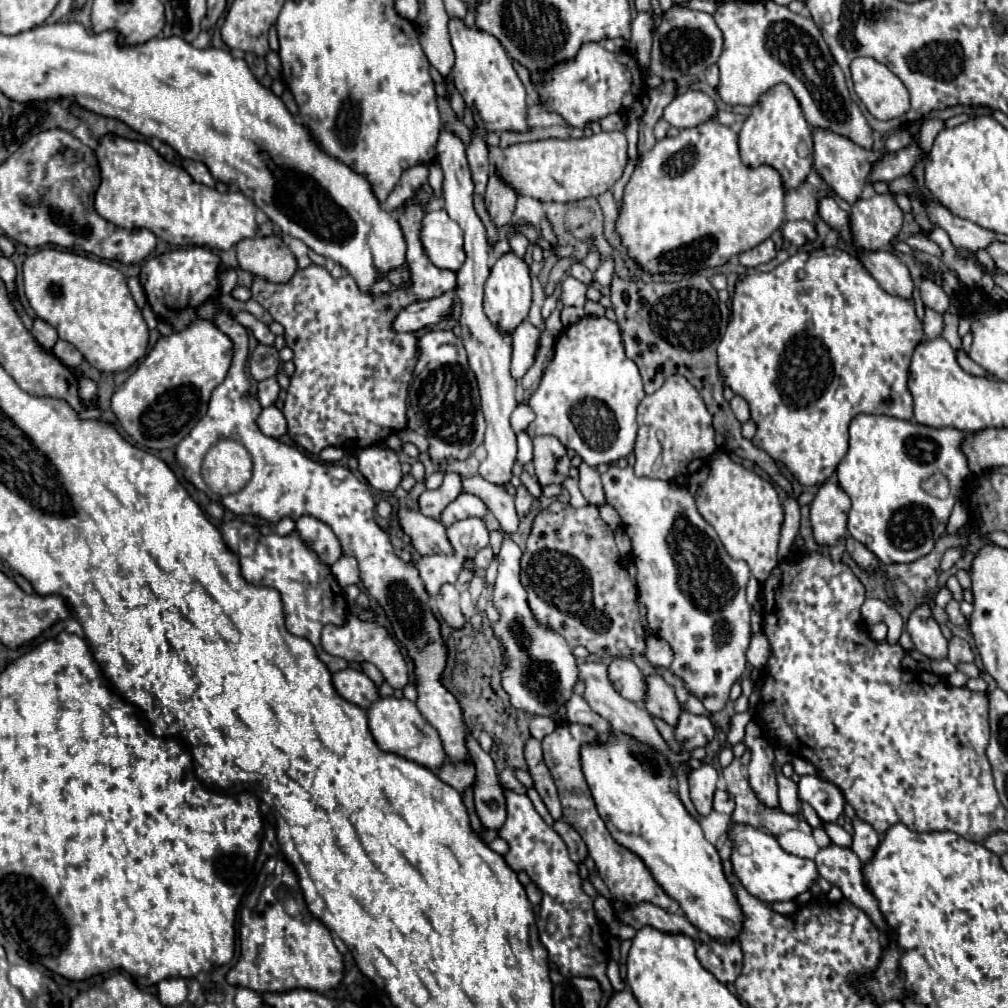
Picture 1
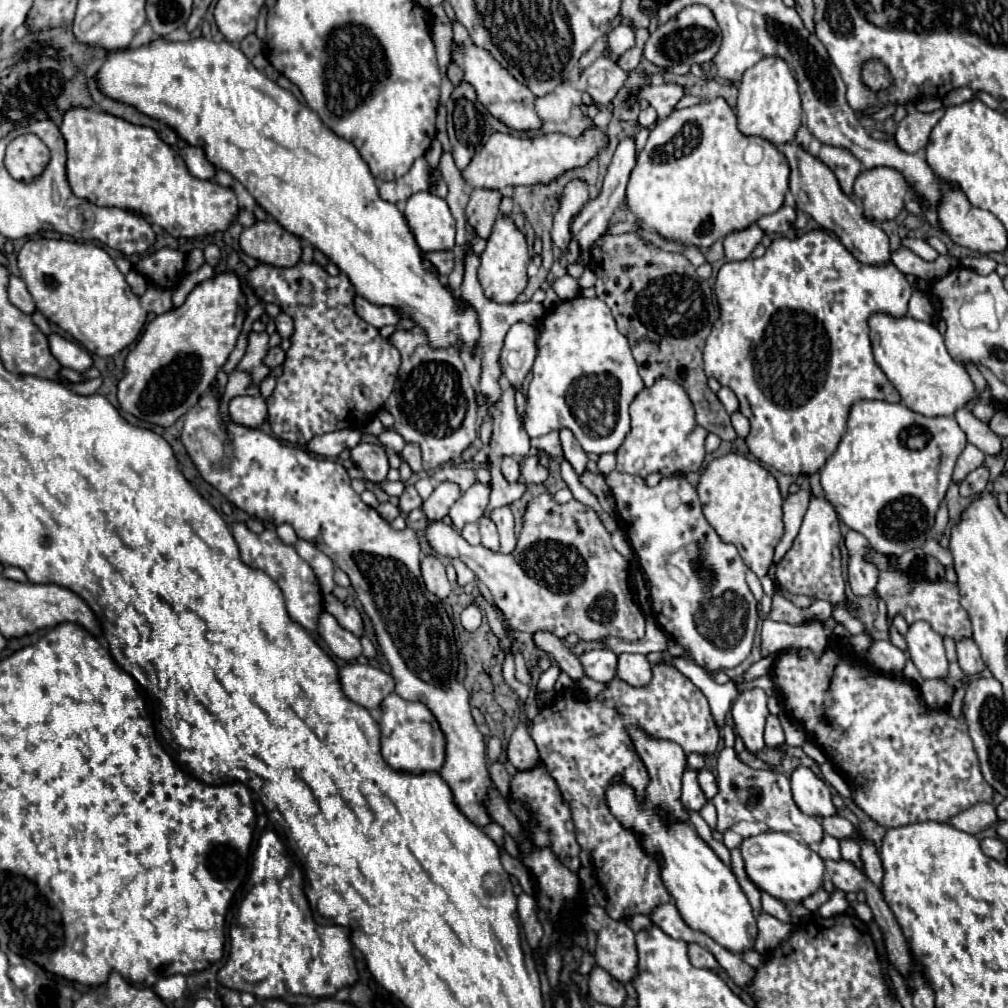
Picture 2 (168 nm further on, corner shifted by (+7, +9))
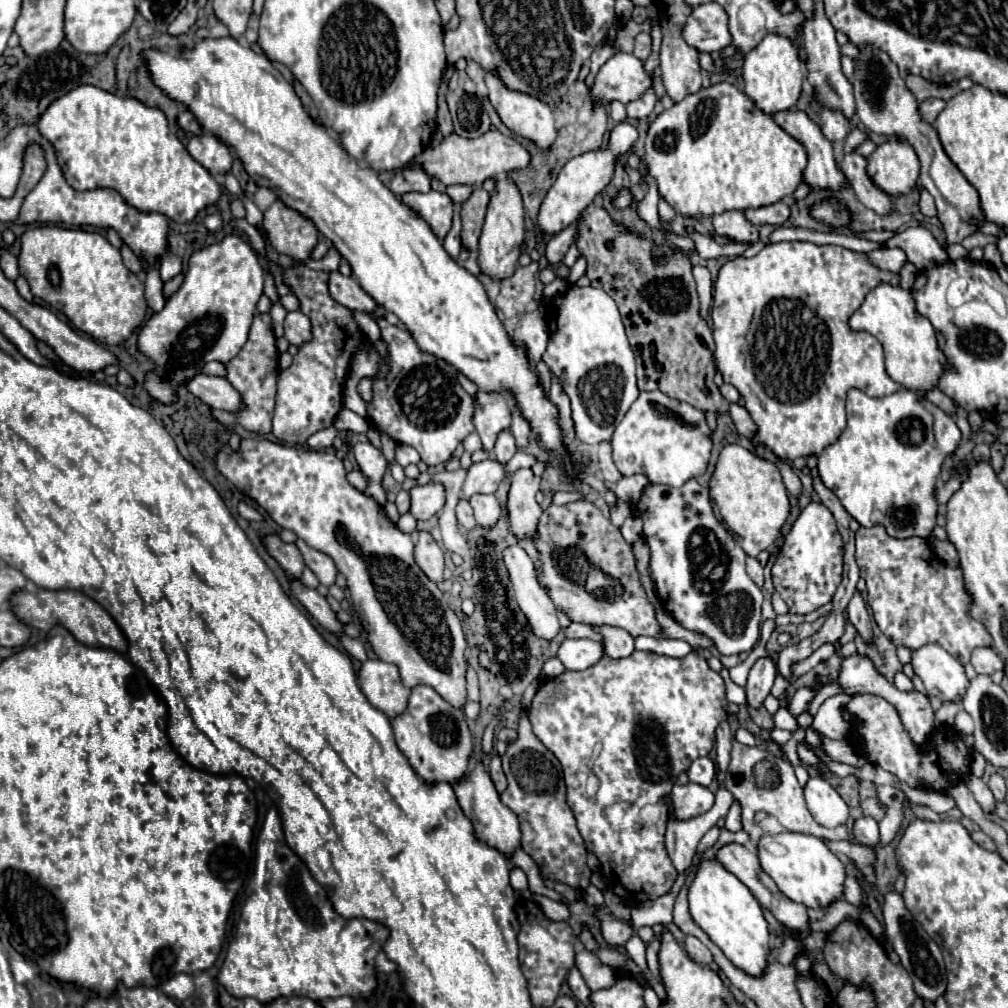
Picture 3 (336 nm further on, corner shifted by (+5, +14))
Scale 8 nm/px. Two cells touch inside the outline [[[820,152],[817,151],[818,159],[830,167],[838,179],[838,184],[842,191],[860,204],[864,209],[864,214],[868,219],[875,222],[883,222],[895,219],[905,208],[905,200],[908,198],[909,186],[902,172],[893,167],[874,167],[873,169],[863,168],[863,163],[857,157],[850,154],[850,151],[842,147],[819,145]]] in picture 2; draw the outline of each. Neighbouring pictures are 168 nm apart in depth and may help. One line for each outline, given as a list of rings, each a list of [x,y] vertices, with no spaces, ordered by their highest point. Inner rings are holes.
[[[819,145],[817,151],[818,159],[830,167],[838,179],[838,184],[846,195],[853,196],[853,185],[858,174],[863,171],[863,163],[857,157],[850,154],[850,151],[842,147]]]
[[[880,166],[873,169],[863,168],[855,179],[852,198],[863,207],[868,219],[883,222],[895,219],[904,210],[908,192],[909,186],[902,172],[893,167]]]

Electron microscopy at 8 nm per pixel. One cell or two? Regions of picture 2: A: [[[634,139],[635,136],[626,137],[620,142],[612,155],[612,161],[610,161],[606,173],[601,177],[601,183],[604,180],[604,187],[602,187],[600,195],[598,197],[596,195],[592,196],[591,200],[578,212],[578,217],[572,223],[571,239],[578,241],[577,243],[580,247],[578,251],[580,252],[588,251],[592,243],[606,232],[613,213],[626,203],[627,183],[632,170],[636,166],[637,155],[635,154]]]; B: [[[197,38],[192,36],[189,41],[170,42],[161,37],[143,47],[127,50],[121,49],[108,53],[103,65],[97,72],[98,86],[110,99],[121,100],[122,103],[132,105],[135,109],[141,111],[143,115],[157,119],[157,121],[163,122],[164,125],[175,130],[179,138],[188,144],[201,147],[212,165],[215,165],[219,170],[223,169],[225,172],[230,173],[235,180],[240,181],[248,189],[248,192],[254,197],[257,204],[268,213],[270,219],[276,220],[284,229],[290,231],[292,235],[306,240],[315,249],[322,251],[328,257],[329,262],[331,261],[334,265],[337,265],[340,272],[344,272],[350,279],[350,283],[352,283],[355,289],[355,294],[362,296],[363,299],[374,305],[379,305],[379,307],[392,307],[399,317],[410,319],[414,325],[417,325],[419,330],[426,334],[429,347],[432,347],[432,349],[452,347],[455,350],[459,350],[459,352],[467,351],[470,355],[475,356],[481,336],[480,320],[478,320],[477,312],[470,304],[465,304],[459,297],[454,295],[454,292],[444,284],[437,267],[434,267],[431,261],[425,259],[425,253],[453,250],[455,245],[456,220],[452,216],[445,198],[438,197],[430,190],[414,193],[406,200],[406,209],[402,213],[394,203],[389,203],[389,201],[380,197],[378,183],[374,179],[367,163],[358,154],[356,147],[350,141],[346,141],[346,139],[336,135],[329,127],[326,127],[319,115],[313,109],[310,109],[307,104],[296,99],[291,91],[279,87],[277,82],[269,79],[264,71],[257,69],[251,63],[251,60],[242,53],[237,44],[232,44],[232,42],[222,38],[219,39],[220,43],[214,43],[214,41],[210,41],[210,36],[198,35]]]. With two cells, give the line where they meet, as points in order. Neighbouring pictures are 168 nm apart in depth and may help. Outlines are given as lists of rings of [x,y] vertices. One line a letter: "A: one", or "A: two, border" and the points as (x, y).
A: one
B: two, border (404, 213), (415, 241), (425, 252)

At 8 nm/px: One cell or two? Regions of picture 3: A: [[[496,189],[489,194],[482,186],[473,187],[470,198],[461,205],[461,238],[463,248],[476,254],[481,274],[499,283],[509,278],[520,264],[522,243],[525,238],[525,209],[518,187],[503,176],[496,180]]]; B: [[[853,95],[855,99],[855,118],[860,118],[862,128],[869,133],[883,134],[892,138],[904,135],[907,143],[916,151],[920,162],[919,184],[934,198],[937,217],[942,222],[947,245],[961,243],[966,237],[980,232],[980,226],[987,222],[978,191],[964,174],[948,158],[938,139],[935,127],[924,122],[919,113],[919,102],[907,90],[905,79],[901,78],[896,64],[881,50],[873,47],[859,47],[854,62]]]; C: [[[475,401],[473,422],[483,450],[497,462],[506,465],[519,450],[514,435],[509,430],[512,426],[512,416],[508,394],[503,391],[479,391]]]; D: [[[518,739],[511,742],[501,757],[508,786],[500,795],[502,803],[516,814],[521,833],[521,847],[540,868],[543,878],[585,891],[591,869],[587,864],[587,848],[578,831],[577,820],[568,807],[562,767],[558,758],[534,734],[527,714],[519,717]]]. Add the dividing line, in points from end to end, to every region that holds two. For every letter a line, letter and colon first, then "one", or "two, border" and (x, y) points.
A: two, border (491, 194), (487, 203), (476, 253)
B: one
C: two, border (508, 430), (502, 431), (497, 436), (490, 453)
D: one

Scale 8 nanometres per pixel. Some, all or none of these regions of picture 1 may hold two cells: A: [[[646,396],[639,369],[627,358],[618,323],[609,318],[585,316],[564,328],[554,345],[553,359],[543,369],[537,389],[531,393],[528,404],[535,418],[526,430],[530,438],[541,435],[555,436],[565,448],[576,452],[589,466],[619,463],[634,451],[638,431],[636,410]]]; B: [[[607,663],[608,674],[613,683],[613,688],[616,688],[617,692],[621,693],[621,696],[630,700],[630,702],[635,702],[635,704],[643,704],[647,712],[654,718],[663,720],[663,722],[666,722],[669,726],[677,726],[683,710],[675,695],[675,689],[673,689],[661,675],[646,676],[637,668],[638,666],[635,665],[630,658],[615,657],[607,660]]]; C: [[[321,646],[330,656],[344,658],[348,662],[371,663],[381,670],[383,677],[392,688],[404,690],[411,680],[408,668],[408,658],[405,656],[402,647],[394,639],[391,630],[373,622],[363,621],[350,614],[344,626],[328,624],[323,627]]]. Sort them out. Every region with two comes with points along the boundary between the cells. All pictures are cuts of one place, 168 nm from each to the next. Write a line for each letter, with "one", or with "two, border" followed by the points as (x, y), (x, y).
A: one
B: two, border (646, 676), (647, 698), (644, 703)
C: one

